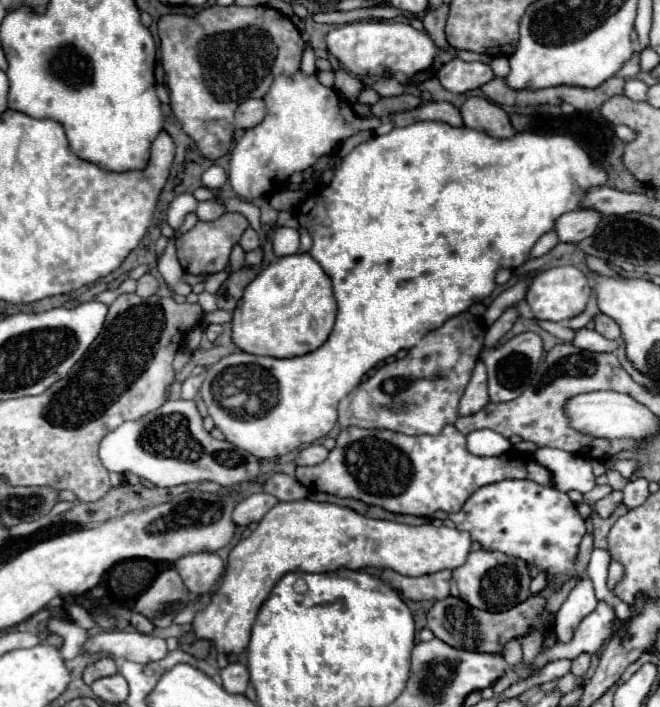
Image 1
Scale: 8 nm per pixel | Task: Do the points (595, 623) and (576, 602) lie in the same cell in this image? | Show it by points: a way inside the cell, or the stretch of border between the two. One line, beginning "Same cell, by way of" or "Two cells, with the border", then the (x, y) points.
Two cells, with the border (556, 642), (568, 643), (573, 638), (581, 621), (595, 610), (598, 601)

